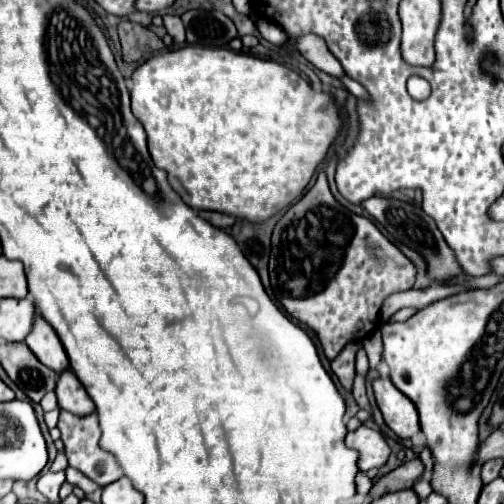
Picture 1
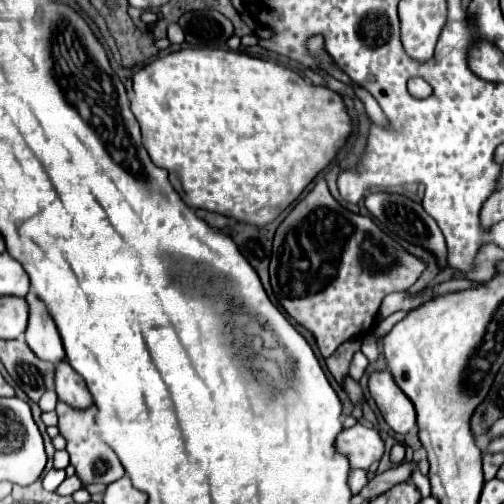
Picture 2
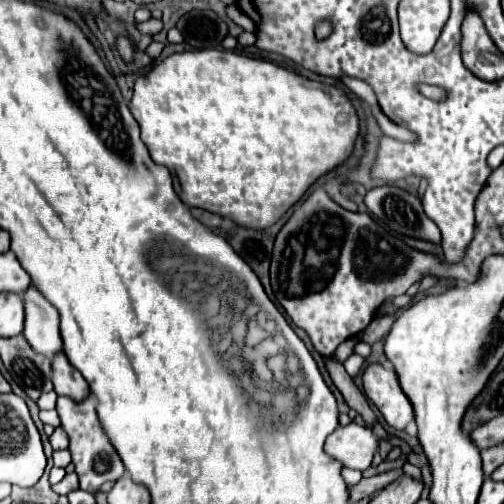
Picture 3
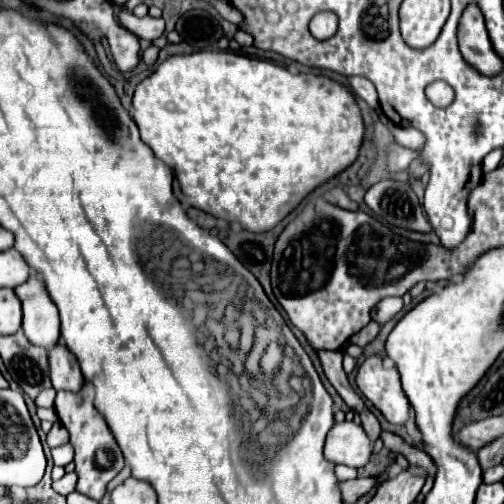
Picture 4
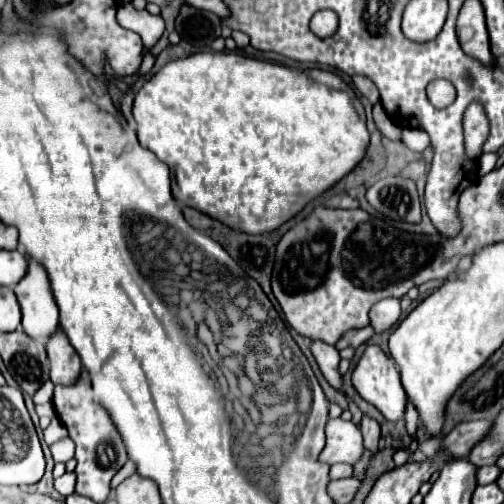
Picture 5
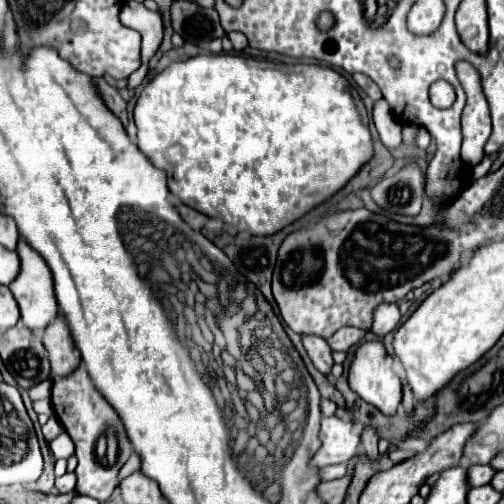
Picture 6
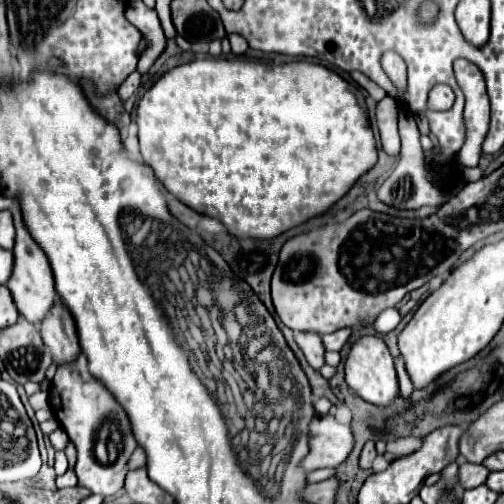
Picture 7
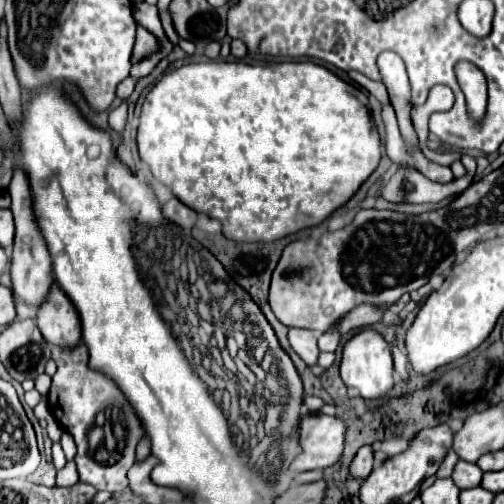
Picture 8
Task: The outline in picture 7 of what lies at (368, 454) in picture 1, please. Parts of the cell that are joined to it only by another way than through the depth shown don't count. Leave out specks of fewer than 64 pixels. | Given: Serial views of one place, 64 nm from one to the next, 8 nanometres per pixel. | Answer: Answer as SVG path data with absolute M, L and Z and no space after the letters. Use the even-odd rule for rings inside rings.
M332 414L316 416L310 424L310 454L302 460L306 472L340 466L354 448L350 426L340 424Z

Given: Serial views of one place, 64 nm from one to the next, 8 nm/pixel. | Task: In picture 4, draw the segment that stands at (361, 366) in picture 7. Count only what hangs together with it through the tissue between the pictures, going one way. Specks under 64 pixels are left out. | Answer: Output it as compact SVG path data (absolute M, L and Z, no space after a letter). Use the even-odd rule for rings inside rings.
M368 356L358 368L356 384L362 396L368 398L390 424L406 424L410 418L410 404L400 386L396 368L388 368L380 356Z

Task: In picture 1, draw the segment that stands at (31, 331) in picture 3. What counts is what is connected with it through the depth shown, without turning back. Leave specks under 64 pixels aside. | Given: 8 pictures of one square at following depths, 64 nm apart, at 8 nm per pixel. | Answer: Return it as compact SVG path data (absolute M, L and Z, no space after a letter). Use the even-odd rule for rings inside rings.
M36 318L26 344L38 356L38 360L42 364L46 364L50 370L54 370L58 376L70 368L64 346L62 346L60 338L56 336L54 328L46 320Z

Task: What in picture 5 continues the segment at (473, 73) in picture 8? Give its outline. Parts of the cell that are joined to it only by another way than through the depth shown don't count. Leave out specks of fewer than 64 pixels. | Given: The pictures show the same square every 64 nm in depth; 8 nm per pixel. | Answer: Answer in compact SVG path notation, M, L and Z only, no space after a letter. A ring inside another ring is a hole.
M474 104L464 114L464 141L468 158L480 157L480 148L486 136L488 136L488 118L484 116L484 110L480 108L480 104Z

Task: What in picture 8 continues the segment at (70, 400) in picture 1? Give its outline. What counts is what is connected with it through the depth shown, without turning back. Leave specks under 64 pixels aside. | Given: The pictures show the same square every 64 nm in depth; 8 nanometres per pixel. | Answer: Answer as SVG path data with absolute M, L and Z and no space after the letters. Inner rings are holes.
M58 284L52 286L48 294L48 304L38 312L38 328L44 340L62 350L76 348L80 344L80 320L72 302L58 290Z

